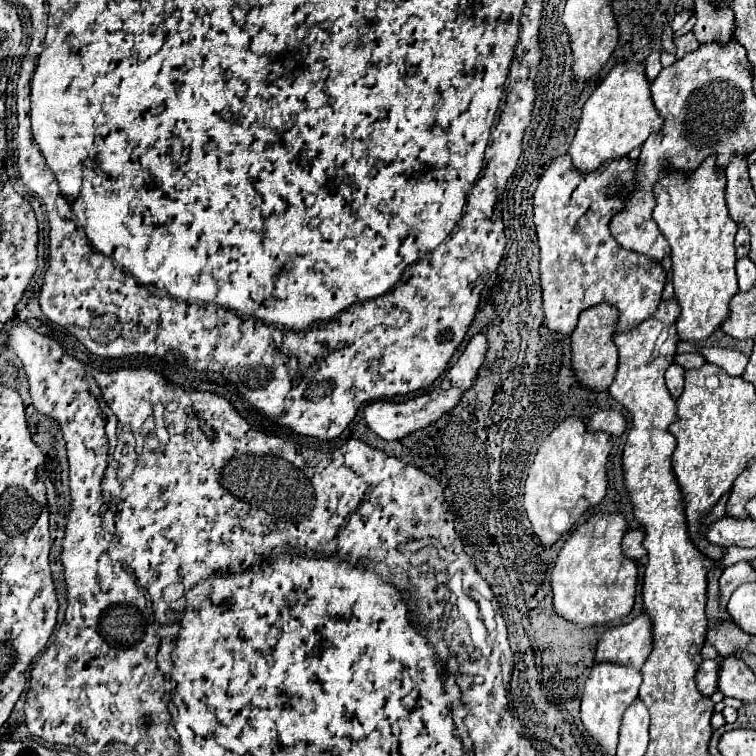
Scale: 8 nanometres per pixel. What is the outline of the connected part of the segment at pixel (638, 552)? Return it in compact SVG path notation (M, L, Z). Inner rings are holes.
M631 529L625 537L623 537L623 551L633 557L633 559L641 559L647 555L645 547L643 547L643 537L645 531L643 529Z

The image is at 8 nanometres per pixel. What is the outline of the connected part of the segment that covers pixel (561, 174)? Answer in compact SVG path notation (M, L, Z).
M565 153L555 157L545 169L545 173L541 175L537 191L533 195L535 199L533 221L535 221L539 247L541 247L541 287L543 287L545 323L551 331L569 335L577 325L579 313L603 301L619 309L619 321L615 331L629 331L637 323L653 315L653 311L657 311L667 273L663 271L659 261L653 261L647 255L639 255L635 251L621 247L609 231L609 223L613 215L625 209L625 203L635 189L637 189L637 161L631 159L629 155L609 159L595 171L581 173L579 169L573 167L571 155Z

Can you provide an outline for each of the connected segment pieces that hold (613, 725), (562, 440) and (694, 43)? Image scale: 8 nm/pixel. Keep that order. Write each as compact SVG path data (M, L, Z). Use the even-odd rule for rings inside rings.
M595 663L591 675L585 681L585 691L581 697L581 721L585 729L591 733L591 737L605 749L605 753L613 755L617 747L617 733L621 715L625 713L625 707L637 699L641 685L641 673L635 667L625 667L617 663Z
M569 417L559 423L551 431L551 435L545 439L545 443L539 447L535 461L527 473L525 479L525 489L523 489L523 505L525 513L541 539L543 545L553 545L559 541L561 535L571 531L579 519L595 505L601 503L601 499L607 493L607 461L611 453L611 437L603 431L589 431L587 429L587 419L583 417Z
M687 33L683 37L675 37L675 47L677 47L677 59L681 59L681 55L689 53L689 51L695 51L699 47L699 41L695 39L693 33Z

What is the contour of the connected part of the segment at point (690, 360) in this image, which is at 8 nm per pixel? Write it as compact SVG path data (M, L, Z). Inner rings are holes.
M696 352L677 354L674 362L681 365L685 370L698 369L704 364L704 357Z

